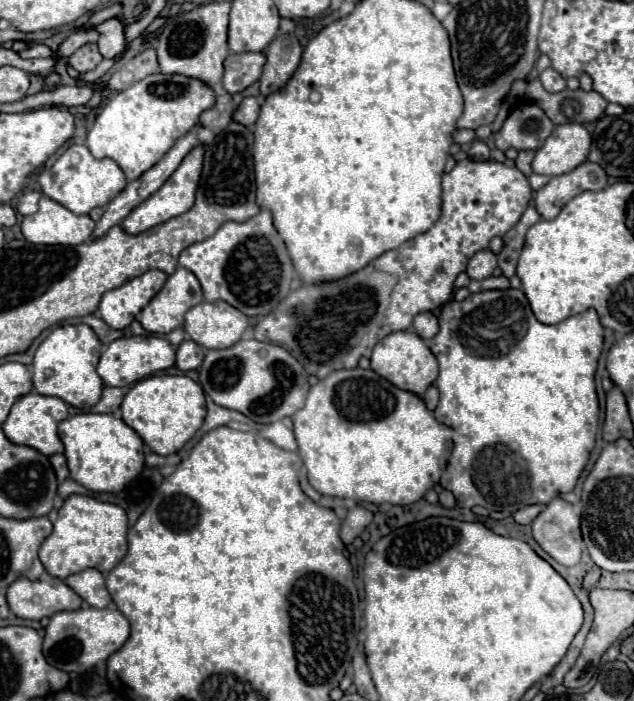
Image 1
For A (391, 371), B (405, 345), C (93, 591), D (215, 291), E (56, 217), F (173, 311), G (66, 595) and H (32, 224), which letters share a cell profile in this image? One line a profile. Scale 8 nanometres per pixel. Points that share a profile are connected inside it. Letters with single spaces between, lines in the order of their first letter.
A B
C
D
E H
F
G

